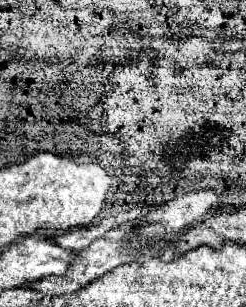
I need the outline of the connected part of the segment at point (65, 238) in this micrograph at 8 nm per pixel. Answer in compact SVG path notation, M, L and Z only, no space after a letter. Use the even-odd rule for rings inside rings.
M79 228L79 230L73 230L69 234L59 236L55 242L63 248L69 248L69 250L83 250L85 246L95 242L99 236L103 236L103 232L97 228Z

